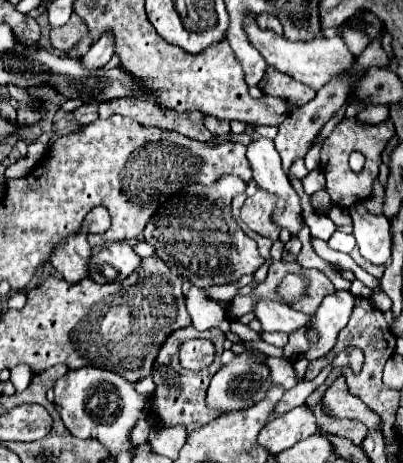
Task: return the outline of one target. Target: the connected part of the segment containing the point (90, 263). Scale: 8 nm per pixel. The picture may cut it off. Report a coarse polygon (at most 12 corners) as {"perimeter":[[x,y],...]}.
{"perimeter":[[111,243],[87,259],[91,279],[107,283],[101,265],[109,263],[123,281],[141,257],[129,243]]}

